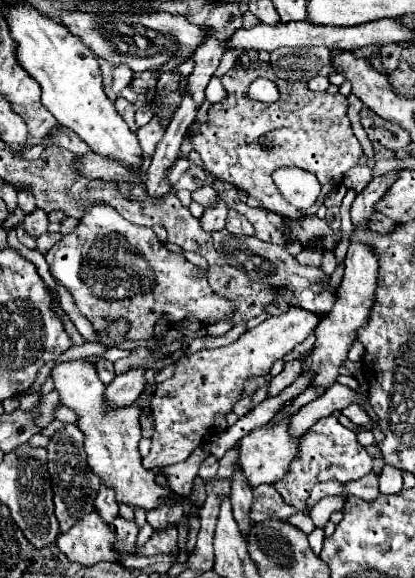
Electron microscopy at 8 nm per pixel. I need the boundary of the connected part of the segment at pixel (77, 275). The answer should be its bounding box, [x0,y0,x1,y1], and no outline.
[47,204,233,340]

